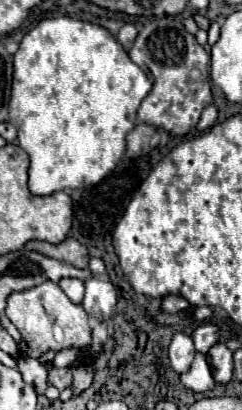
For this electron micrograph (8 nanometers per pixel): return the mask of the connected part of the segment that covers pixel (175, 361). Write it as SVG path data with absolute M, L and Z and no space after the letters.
M177 333L169 345L169 359L171 359L171 367L177 373L185 373L195 357L195 347L189 335Z

